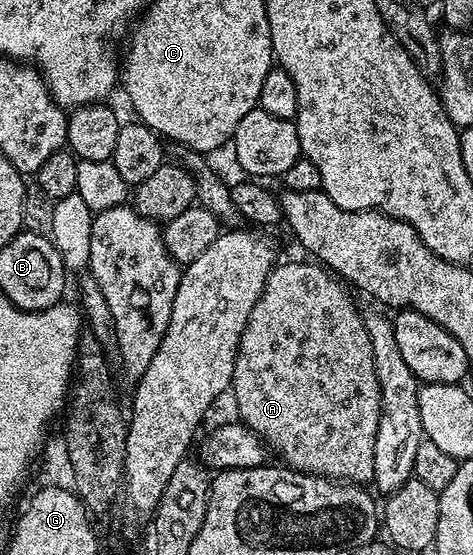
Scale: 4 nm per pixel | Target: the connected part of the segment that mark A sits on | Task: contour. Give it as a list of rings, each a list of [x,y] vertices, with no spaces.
[[[284,261],[281,267],[280,264],[273,266],[240,338],[240,348],[236,351],[236,368],[230,391],[231,394],[236,394],[236,407],[240,410],[239,422],[253,431],[258,438],[263,439],[271,450],[273,447],[284,458],[281,460],[293,471],[304,471],[308,475],[322,475],[333,481],[368,485],[374,480],[374,449],[380,424],[380,382],[376,376],[374,349],[366,333],[361,308],[358,309],[352,304],[347,290],[349,291],[349,288],[335,274],[329,273],[315,261]]]

